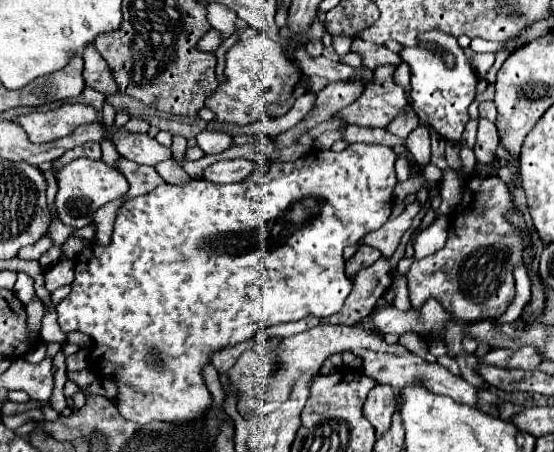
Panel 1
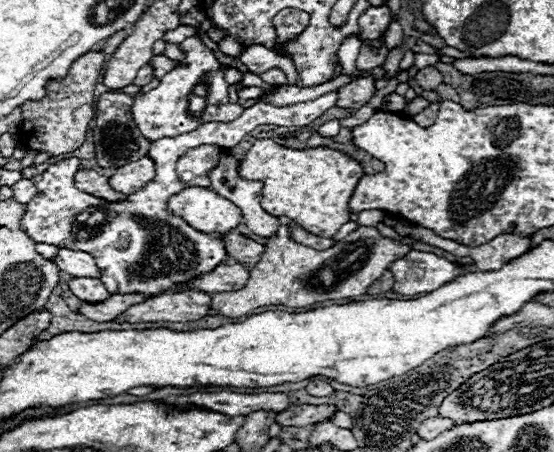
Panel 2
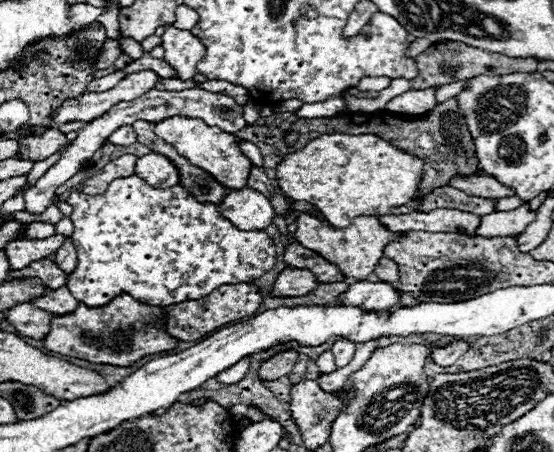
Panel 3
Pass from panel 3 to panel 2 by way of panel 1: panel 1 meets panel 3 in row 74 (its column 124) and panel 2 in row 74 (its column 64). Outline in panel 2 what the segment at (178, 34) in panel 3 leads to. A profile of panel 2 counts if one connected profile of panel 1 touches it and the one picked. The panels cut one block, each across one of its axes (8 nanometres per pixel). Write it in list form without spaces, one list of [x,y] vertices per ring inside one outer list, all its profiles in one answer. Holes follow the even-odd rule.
[[[198,34],[186,38],[180,44],[180,48],[186,52],[184,60],[180,60],[176,68],[172,68],[168,74],[164,74],[160,84],[154,90],[150,90],[142,96],[136,96],[134,104],[132,104],[132,116],[134,116],[136,126],[152,142],[160,140],[160,138],[192,132],[192,128],[198,128],[200,124],[204,124],[208,120],[234,120],[244,110],[240,104],[230,104],[230,100],[228,100],[228,82],[224,80],[224,72],[228,70],[228,66],[224,66],[214,56],[214,52],[202,42]],[[200,82],[204,82],[208,86],[206,108],[200,114],[192,114],[188,110],[188,96],[192,94],[192,88]]]

